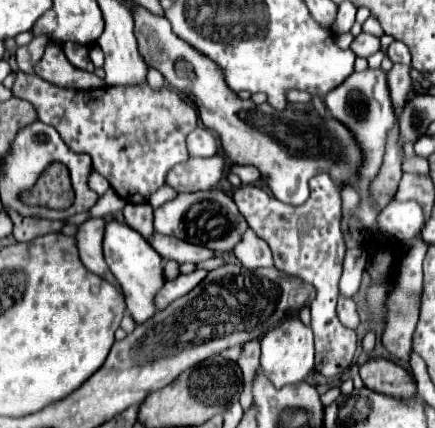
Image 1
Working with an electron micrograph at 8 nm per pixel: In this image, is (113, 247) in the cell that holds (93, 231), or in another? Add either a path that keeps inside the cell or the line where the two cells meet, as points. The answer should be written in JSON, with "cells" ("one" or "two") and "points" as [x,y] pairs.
{"cells":"two","points":[[108,222],[104,233],[103,254],[110,271],[122,286],[122,293]]}

